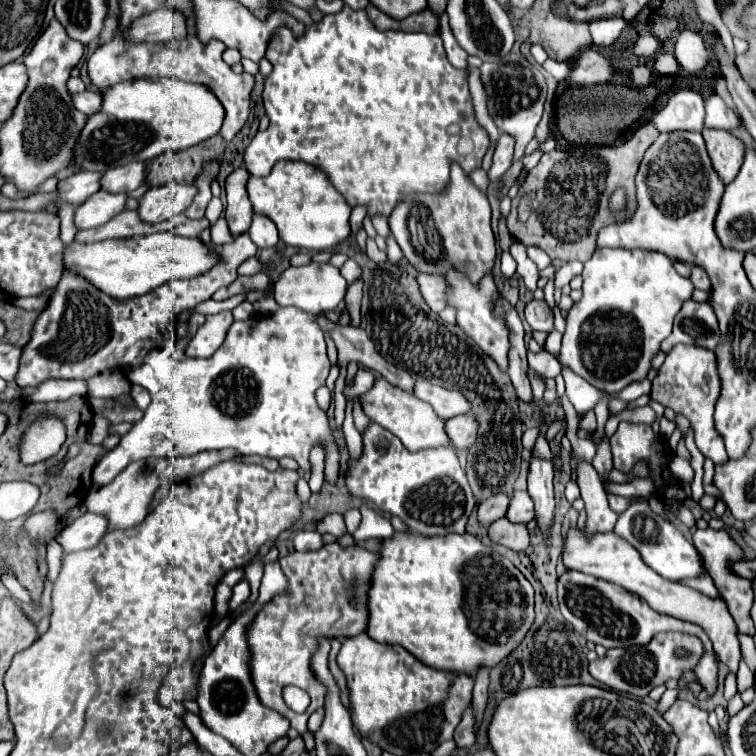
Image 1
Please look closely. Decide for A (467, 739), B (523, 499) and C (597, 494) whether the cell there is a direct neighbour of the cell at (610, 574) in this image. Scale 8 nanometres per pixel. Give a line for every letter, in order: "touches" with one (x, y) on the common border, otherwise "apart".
A: apart
B: apart
C: touches (596, 531)

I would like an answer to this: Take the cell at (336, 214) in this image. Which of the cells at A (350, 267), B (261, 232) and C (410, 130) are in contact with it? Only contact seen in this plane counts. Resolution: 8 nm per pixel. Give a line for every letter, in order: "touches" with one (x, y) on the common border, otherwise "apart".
A: apart
B: touches (272, 222)
C: touches (313, 165)

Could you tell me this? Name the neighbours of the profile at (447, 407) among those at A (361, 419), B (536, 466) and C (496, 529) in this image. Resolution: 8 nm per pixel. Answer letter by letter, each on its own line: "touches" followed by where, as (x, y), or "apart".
A: apart
B: apart
C: apart

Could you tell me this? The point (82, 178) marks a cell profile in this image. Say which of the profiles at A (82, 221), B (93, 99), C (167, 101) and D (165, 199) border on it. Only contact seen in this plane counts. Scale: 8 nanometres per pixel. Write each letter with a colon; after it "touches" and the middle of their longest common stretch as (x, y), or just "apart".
A: touches (89, 197)
B: apart
C: touches (91, 171)
D: apart

